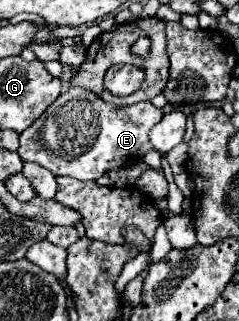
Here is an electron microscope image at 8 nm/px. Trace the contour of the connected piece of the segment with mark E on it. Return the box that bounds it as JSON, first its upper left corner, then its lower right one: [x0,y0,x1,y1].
[18,87,164,181]

